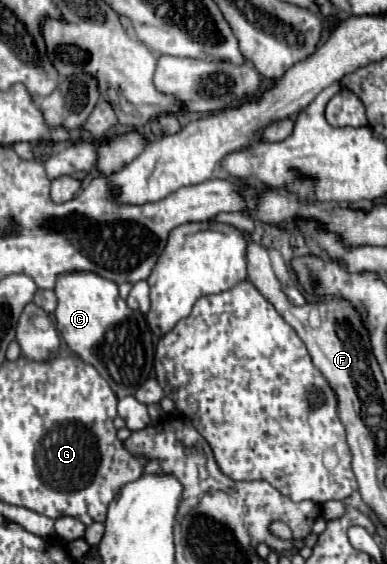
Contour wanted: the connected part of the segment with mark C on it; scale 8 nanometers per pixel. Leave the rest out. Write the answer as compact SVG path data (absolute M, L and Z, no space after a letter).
M66 274L60 276L56 282L56 328L62 334L68 348L78 354L84 362L92 364L102 378L108 380L114 394L118 398L136 394L136 390L148 380L152 368L154 368L154 340L152 332L146 324L146 318L140 312L134 312L126 306L126 302L118 296L118 286L114 282L108 282L106 278L100 278L98 274Z

